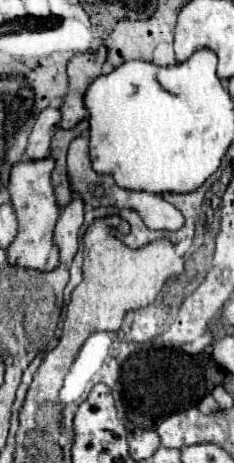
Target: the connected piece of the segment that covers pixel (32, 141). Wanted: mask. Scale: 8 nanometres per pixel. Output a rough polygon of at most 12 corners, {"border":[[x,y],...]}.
{"border":[[59,109],[39,113],[27,141],[31,161],[51,153],[51,137],[61,119]]}

